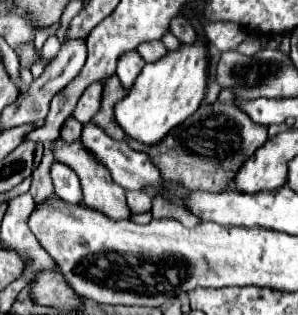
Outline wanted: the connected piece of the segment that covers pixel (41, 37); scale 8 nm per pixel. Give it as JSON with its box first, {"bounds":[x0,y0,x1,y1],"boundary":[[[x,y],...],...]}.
{"bounds":[34,23,59,52],"boundary":[[[59,23],[54,24],[53,26],[45,30],[35,32],[34,45],[37,51],[39,52],[41,51],[46,39],[51,35],[55,35],[58,28],[59,28]]]}

